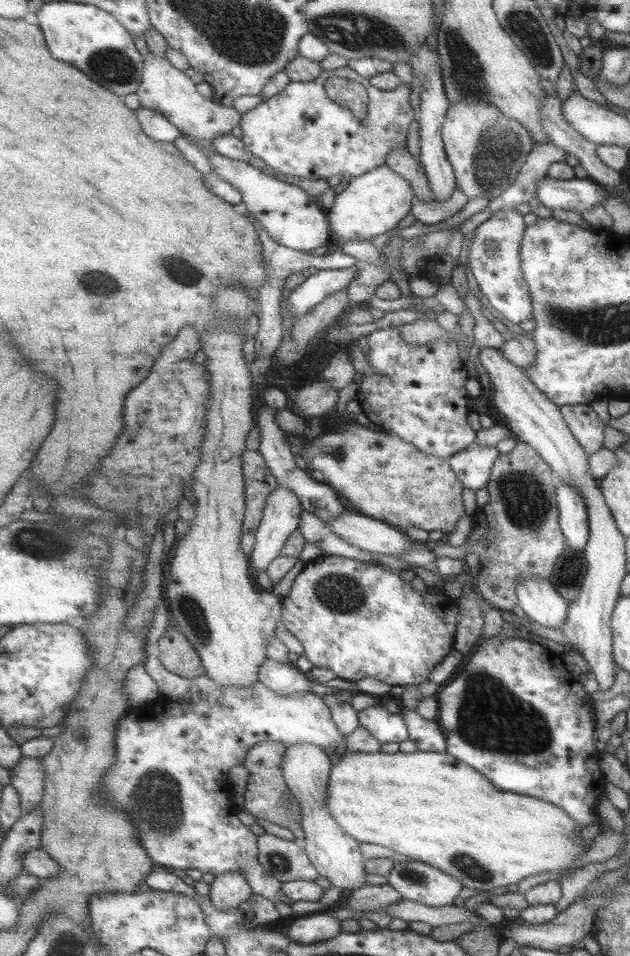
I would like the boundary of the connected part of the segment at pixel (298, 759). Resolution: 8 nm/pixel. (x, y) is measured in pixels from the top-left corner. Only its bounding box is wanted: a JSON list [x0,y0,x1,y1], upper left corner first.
[283,742,367,890]

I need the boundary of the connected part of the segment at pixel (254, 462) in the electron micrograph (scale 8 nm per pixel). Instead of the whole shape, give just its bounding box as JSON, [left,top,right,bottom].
[243,451,278,533]

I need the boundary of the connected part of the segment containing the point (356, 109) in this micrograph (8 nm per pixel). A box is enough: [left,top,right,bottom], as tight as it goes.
[326,77,370,120]

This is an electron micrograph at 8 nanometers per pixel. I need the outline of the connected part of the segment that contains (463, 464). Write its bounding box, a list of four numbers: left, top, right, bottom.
[447,446,498,490]

